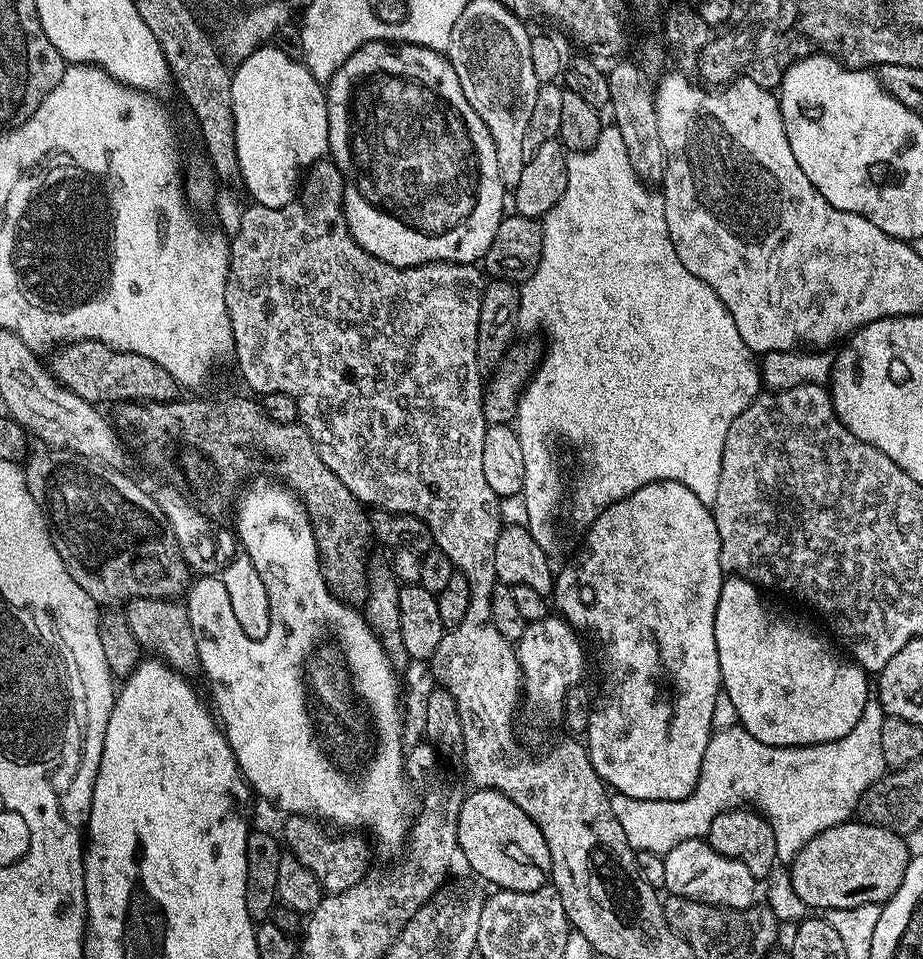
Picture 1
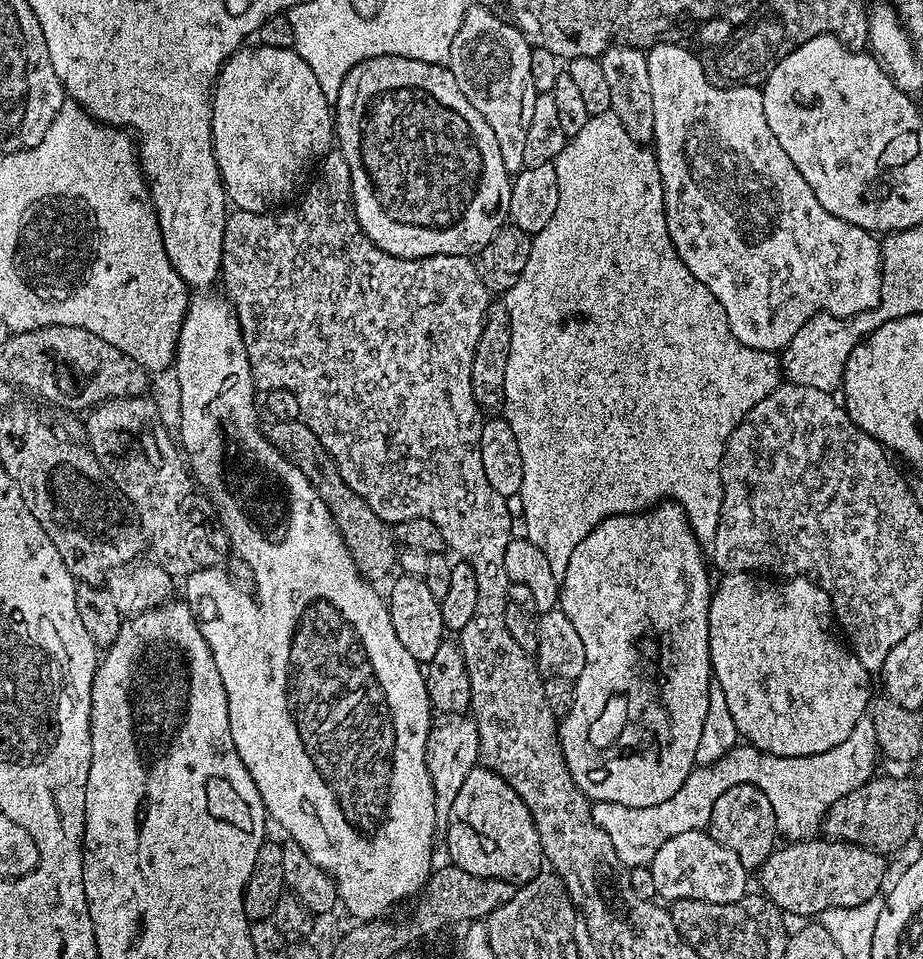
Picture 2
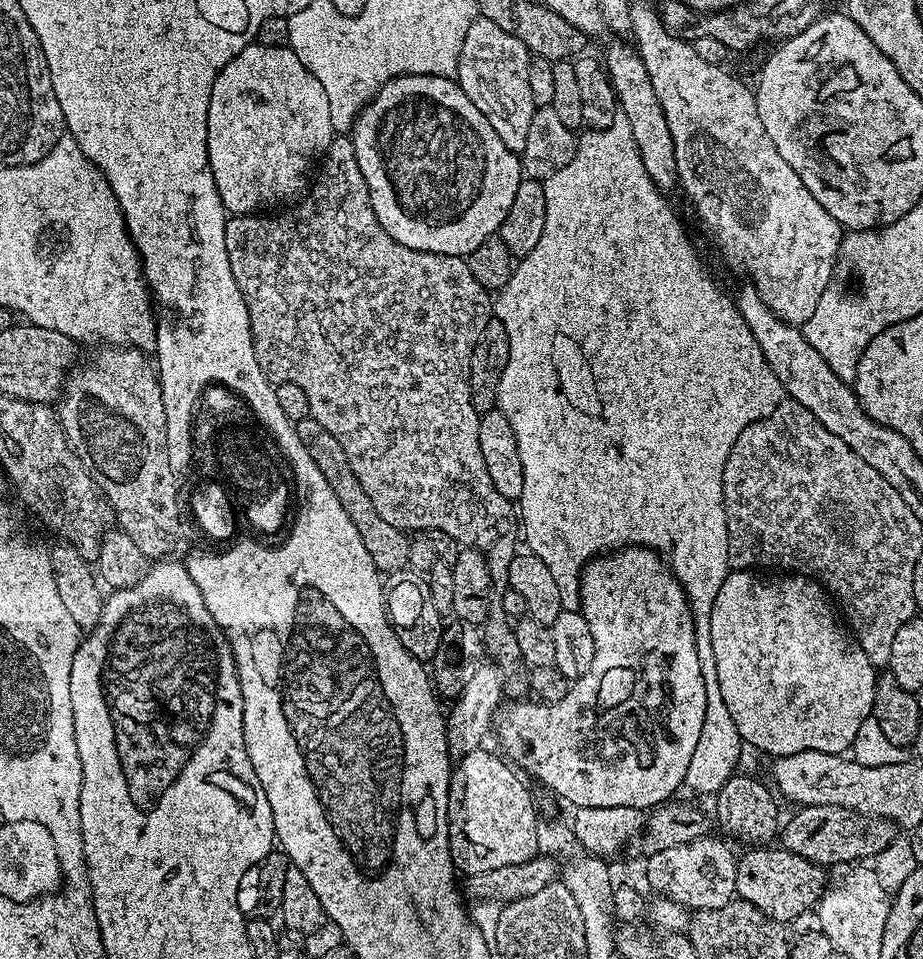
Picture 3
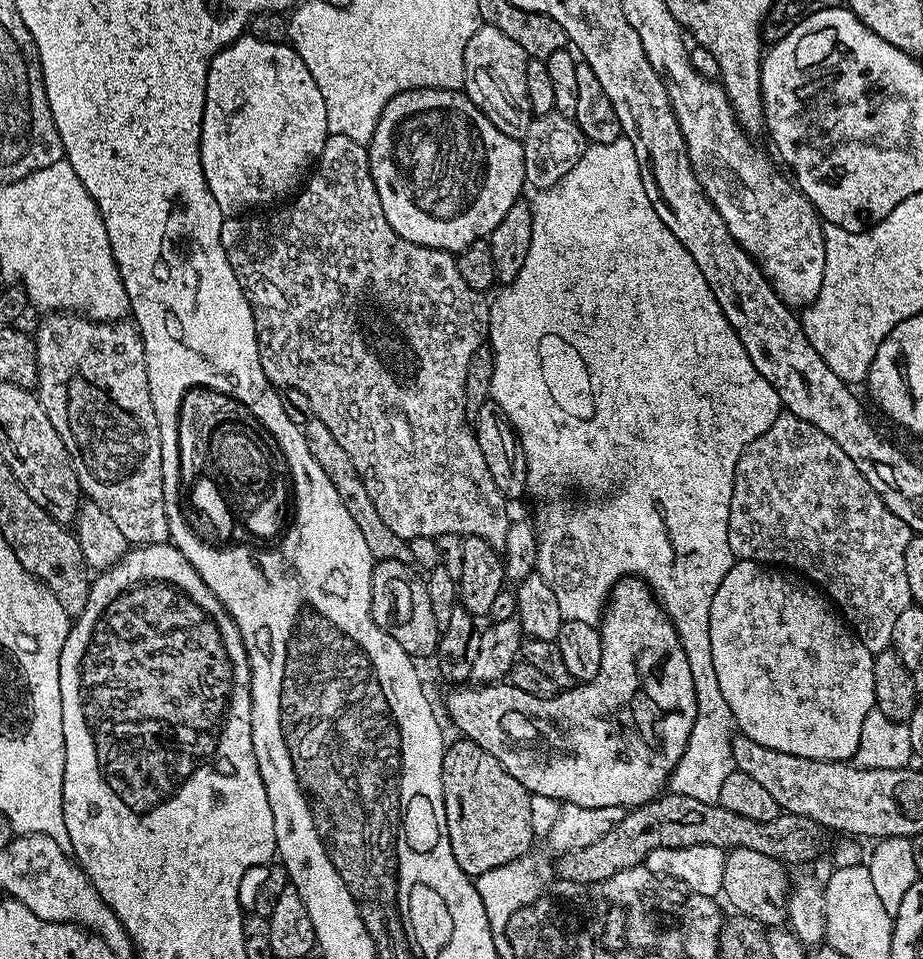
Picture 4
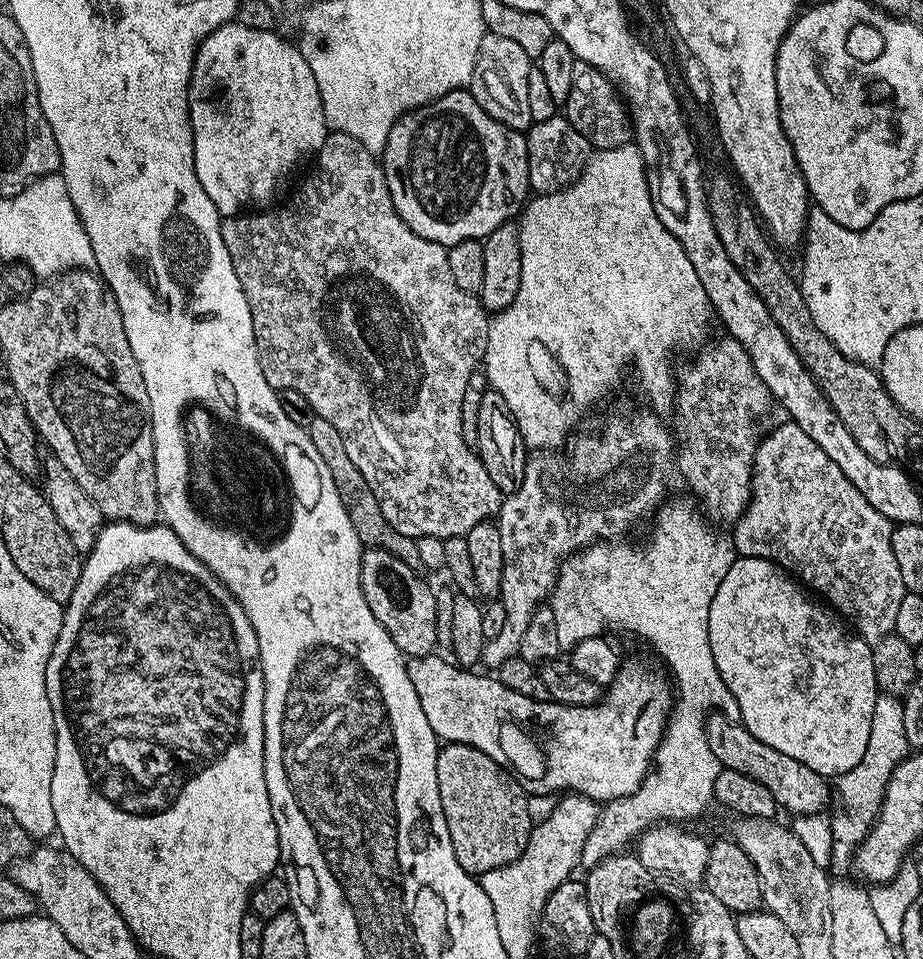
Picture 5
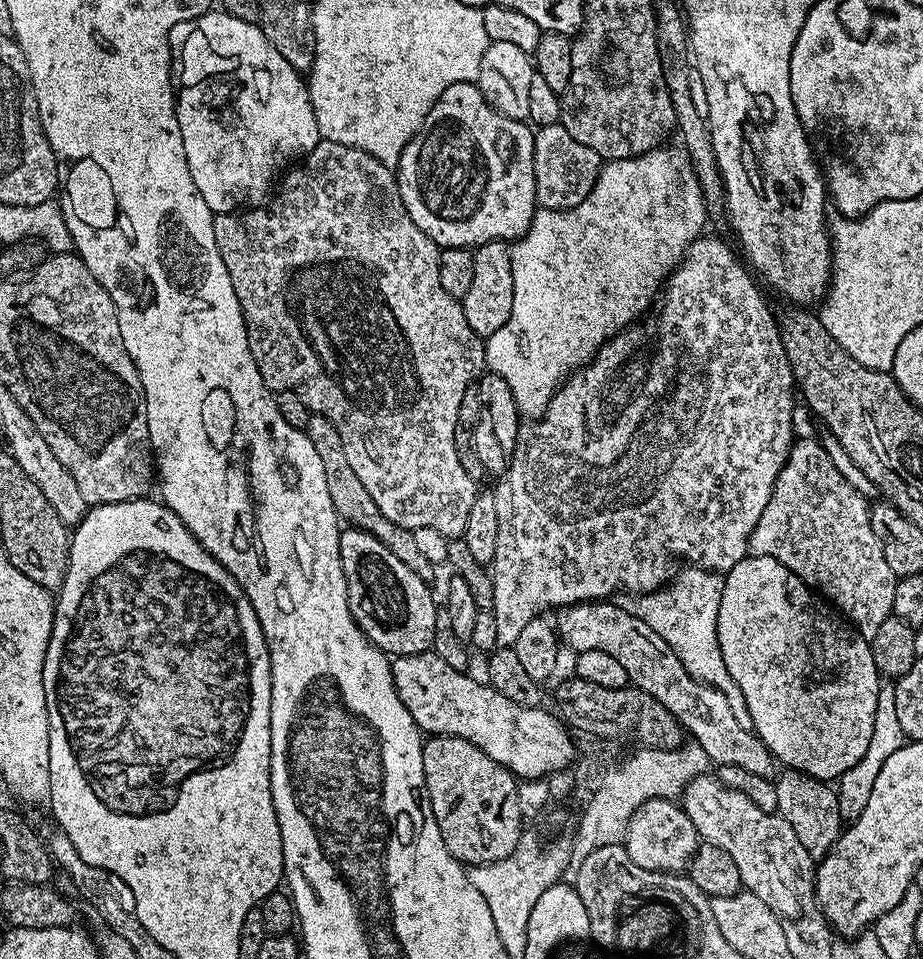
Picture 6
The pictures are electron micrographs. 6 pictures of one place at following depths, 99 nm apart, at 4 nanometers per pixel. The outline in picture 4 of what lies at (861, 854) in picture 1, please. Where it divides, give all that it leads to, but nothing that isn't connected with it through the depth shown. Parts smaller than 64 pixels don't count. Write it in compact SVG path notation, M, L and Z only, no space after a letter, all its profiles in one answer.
M731 849L724 857L722 870L722 896L736 907L735 911L741 916L748 916L765 926L780 926L786 920L786 897L790 891L789 881L784 881L785 865L779 860L770 858L766 854L758 854L758 850Z

